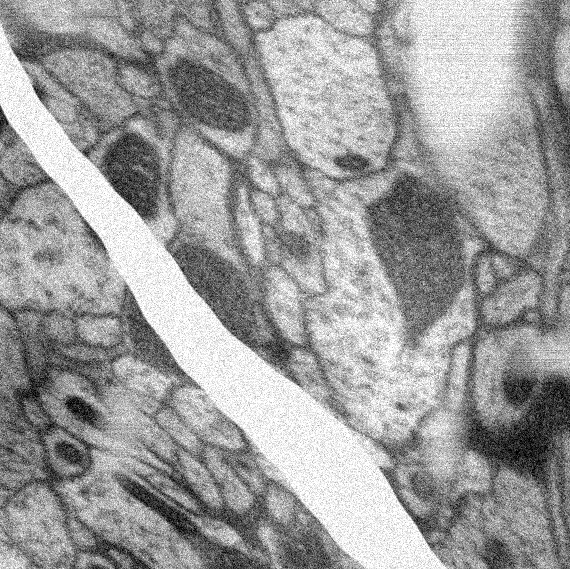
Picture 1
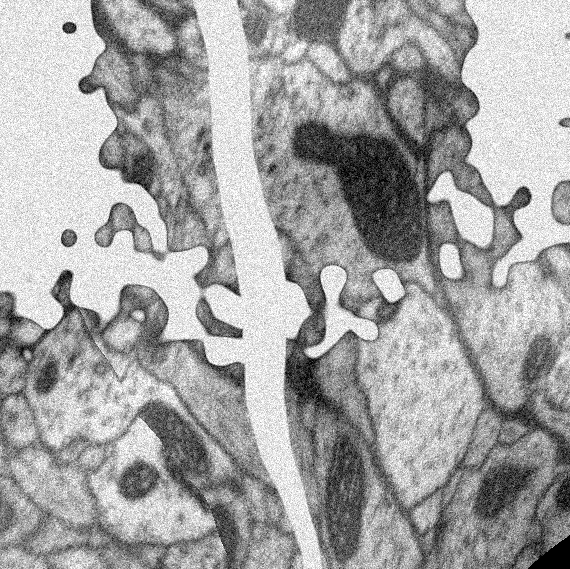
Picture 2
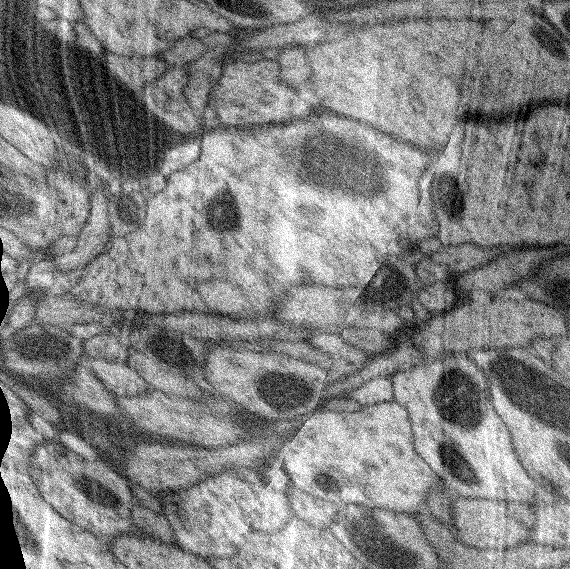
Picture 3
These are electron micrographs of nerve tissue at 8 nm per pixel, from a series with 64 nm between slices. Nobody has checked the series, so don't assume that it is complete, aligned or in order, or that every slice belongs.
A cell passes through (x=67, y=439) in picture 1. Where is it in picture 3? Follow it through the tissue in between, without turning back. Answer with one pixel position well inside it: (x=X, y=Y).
(x=319, y=512)

